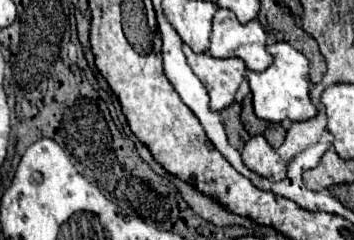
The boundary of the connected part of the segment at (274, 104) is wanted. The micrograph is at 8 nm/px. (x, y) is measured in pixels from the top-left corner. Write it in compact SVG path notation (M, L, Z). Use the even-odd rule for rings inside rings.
M273 43L267 47L267 51L273 55L273 63L257 73L257 71L247 71L247 79L251 85L253 93L253 107L255 115L271 121L271 123L281 123L285 119L289 121L307 121L317 115L317 109L313 107L309 99L309 61L307 57L291 47L289 43Z

